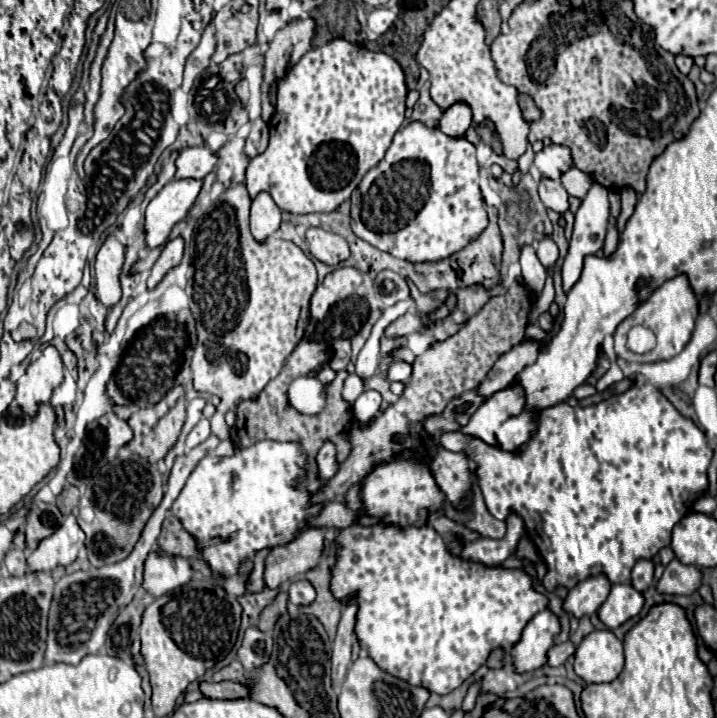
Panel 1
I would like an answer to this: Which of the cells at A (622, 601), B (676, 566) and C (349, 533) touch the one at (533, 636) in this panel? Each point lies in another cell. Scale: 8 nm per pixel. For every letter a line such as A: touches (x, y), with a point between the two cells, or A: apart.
A: apart
B: apart
C: touches (525, 626)

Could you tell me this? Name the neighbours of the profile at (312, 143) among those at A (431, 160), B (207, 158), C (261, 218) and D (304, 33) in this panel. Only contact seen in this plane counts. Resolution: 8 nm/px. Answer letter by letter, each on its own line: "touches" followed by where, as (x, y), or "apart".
A: touches (376, 165)
B: apart
C: touches (271, 197)
D: touches (279, 80)

